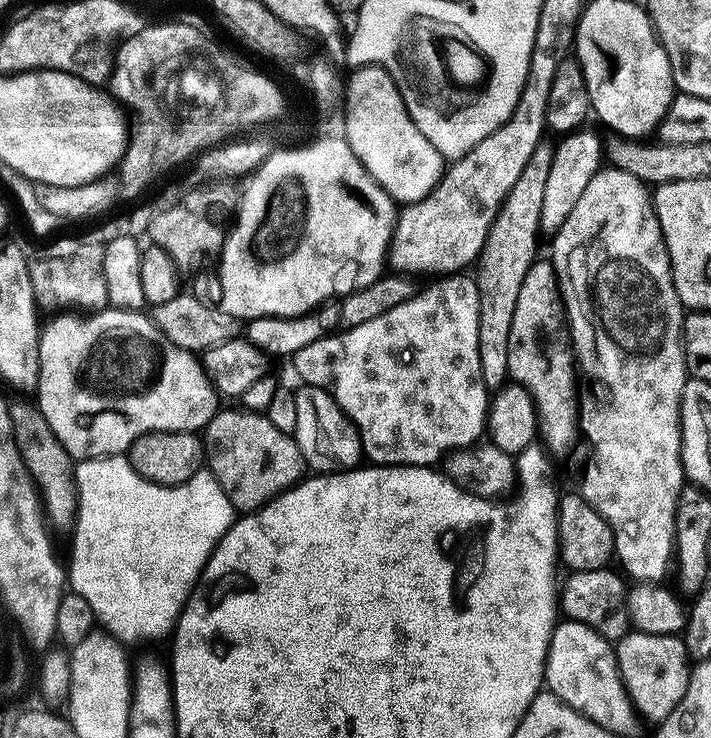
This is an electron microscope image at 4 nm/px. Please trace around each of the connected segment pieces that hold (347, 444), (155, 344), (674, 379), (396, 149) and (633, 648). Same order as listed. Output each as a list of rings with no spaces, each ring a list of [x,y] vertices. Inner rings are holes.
[[[313,384],[297,387],[295,394],[294,414],[298,417],[298,426],[294,435],[298,450],[302,450],[304,455],[305,465],[316,474],[346,472],[357,467],[362,460],[360,436],[331,394],[321,388],[315,388]]]
[[[106,307],[91,314],[78,314],[82,316],[56,316],[49,324],[43,325],[40,334],[40,377],[34,389],[35,399],[38,401],[46,422],[50,422],[50,430],[62,442],[62,446],[68,451],[73,461],[96,460],[100,456],[119,456],[127,453],[134,441],[142,434],[151,432],[195,432],[199,433],[208,425],[210,418],[218,410],[218,393],[213,388],[208,376],[205,375],[201,361],[184,348],[174,346],[165,336],[156,329],[156,325],[143,311],[127,312],[124,308]]]
[[[611,166],[601,167],[600,171],[590,178],[586,190],[582,190],[582,198],[578,198],[578,203],[574,205],[574,210],[570,210],[570,218],[562,222],[562,226],[557,228],[552,240],[552,264],[544,258],[537,258],[526,270],[526,278],[522,281],[522,286],[518,289],[518,302],[514,309],[514,323],[510,326],[510,350],[508,351],[508,375],[515,383],[523,385],[532,395],[532,400],[536,403],[538,432],[551,455],[562,453],[576,436],[578,426],[578,406],[576,404],[576,364],[572,361],[572,348],[568,345],[568,328],[564,325],[564,304],[560,301],[560,288],[556,285],[556,276],[560,279],[560,284],[564,287],[564,300],[576,312],[581,312],[588,319],[588,324],[592,327],[592,344],[594,356],[602,356],[606,360],[606,378],[598,378],[598,388],[604,391],[601,400],[584,400],[580,404],[580,428],[584,431],[584,436],[588,439],[588,465],[584,468],[584,477],[580,480],[578,491],[580,495],[608,519],[608,524],[614,534],[616,550],[615,559],[620,560],[619,567],[636,582],[660,582],[665,578],[668,567],[674,564],[674,549],[676,547],[676,507],[680,490],[686,483],[684,475],[684,464],[680,461],[680,399],[684,393],[684,318],[686,309],[684,303],[678,298],[678,290],[674,286],[672,277],[672,267],[670,258],[666,250],[666,242],[662,238],[662,226],[656,217],[656,211],[652,205],[649,185],[643,180],[634,178],[621,168]]]
[[[361,65],[352,72],[344,90],[344,139],[368,173],[396,203],[405,205],[420,201],[443,176],[444,157],[410,118],[401,92],[387,70],[376,65]]]
[[[629,631],[615,645],[616,665],[633,709],[653,722],[669,716],[689,685],[690,661],[681,637]]]

